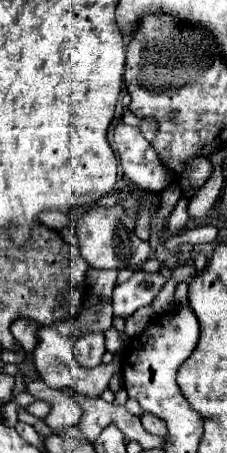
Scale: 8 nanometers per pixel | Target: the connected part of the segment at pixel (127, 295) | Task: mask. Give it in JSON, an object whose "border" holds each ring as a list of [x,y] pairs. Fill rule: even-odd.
{"border":[[[142,270],[134,272],[130,280],[122,282],[114,288],[114,294],[112,294],[114,316],[128,318],[138,308],[148,306],[156,298],[156,294],[164,286],[164,282],[166,282],[166,278],[160,272],[158,274],[148,274]]]}

